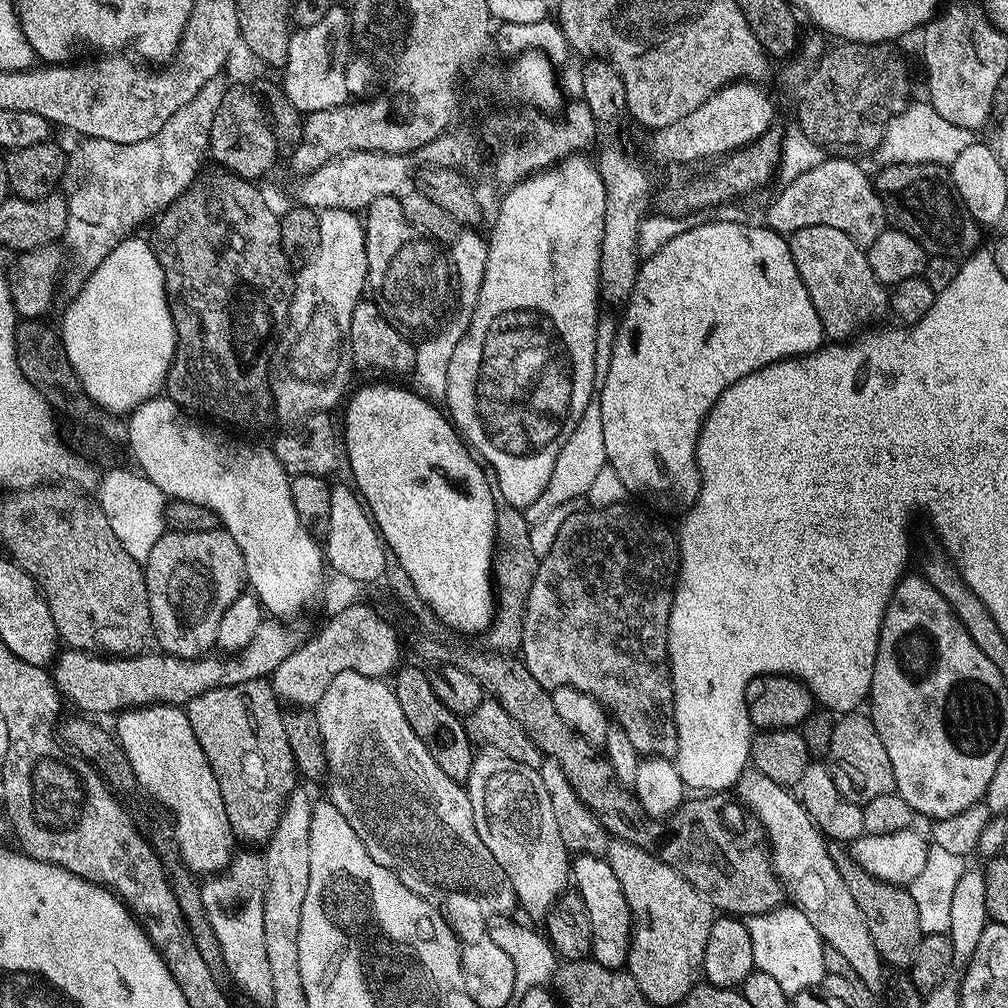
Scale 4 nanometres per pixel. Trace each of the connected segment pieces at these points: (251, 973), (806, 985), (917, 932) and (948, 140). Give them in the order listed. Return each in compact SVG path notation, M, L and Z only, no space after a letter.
M244 850L233 855L231 864L223 872L205 879L201 883L202 906L206 906L206 914L210 926L214 926L214 934L218 934L218 946L222 950L224 968L232 975L234 983L248 1000L256 1004L271 1005L274 994L274 977L270 972L270 958L266 954L266 922L264 921L264 892L268 889L268 865L259 851Z
M781 906L772 912L763 912L760 916L749 916L746 923L750 930L750 942L754 946L756 968L773 976L789 998L815 988L816 983L826 974L826 945L820 939L818 930L810 926L810 918L806 918L806 914L794 906Z
M837 851L834 857L846 886L850 886L854 902L858 902L858 910L862 910L866 918L870 938L874 938L874 946L881 960L893 969L907 969L911 965L914 950L922 935L918 922L918 909L909 889L899 884L885 884L883 880L874 879L870 874L866 874L866 870L862 870L853 862L847 851L840 853Z
M927 102L909 103L903 112L898 113L884 127L882 142L874 149L874 156L885 164L938 164L950 166L962 150L966 150L974 142L974 132L970 128L959 128L954 122L946 122L938 110L934 110Z

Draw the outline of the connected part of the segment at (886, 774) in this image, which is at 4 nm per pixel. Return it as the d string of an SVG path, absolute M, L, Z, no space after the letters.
M857 710L844 714L836 720L834 734L830 737L830 750L826 763L834 778L834 786L850 802L861 806L869 804L874 798L882 798L882 794L896 791L894 782L894 766L890 766L890 758L886 754L886 746L882 746L882 738L878 738L878 730L874 730L871 715Z

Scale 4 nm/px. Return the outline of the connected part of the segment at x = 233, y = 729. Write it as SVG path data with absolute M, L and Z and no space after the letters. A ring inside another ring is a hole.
M267 679L251 680L250 682L242 682L238 686L210 690L206 694L194 698L186 705L186 711L190 718L190 726L194 730L198 742L202 746L202 750L206 754L206 762L210 762L210 766L214 770L214 778L218 778L218 790L222 790L222 802L226 802L226 818L230 818L232 834L236 837L237 841L244 843L245 840L245 842L248 843L245 845L248 846L260 846L256 844L264 846L268 844L284 814L284 808L288 805L288 800L298 788L298 784L296 784L296 780L298 781L296 759L292 753L292 747L290 746L286 716L285 713L280 713L280 708L282 709L281 701L277 700L276 692L273 690L271 683L269 683Z

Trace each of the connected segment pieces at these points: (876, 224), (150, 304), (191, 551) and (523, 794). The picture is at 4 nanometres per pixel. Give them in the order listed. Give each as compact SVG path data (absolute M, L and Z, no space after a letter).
M824 158L816 167L798 178L787 181L782 192L768 210L767 225L783 236L806 226L831 226L850 237L860 247L867 248L888 226L885 208L876 194L875 185L863 168L844 158Z
M133 234L121 240L93 272L87 273L88 281L69 302L64 321L58 324L64 353L70 358L72 371L78 374L86 394L90 394L99 408L113 414L130 414L139 404L161 395L176 353L176 327L168 302L168 286L164 283L164 268L156 257L155 247L138 237Z
M220 528L214 530L202 530L201 533L183 532L179 530L165 531L162 538L158 538L158 542L154 544L154 550L150 550L147 560L142 564L144 577L146 578L146 590L148 591L148 601L150 602L150 614L152 615L152 626L154 629L154 640L161 644L163 651L169 656L180 656L183 660L199 660L203 656L209 655L217 647L216 639L218 638L218 626L222 622L222 618L226 614L226 610L230 610L230 606L245 591L248 575L246 574L246 562L242 550L238 550L238 542L234 542L234 538L229 532Z
M480 750L473 755L466 787L470 806L474 810L474 826L478 830L478 838L486 842L486 850L494 854L506 878L510 878L510 886L514 886L519 907L524 907L536 922L543 921L554 906L557 896L569 887L570 853L562 842L562 834L558 834L554 806L550 806L550 794L546 794L546 786L542 786L539 771L522 762L514 762L514 758L506 758L506 754L501 752Z

